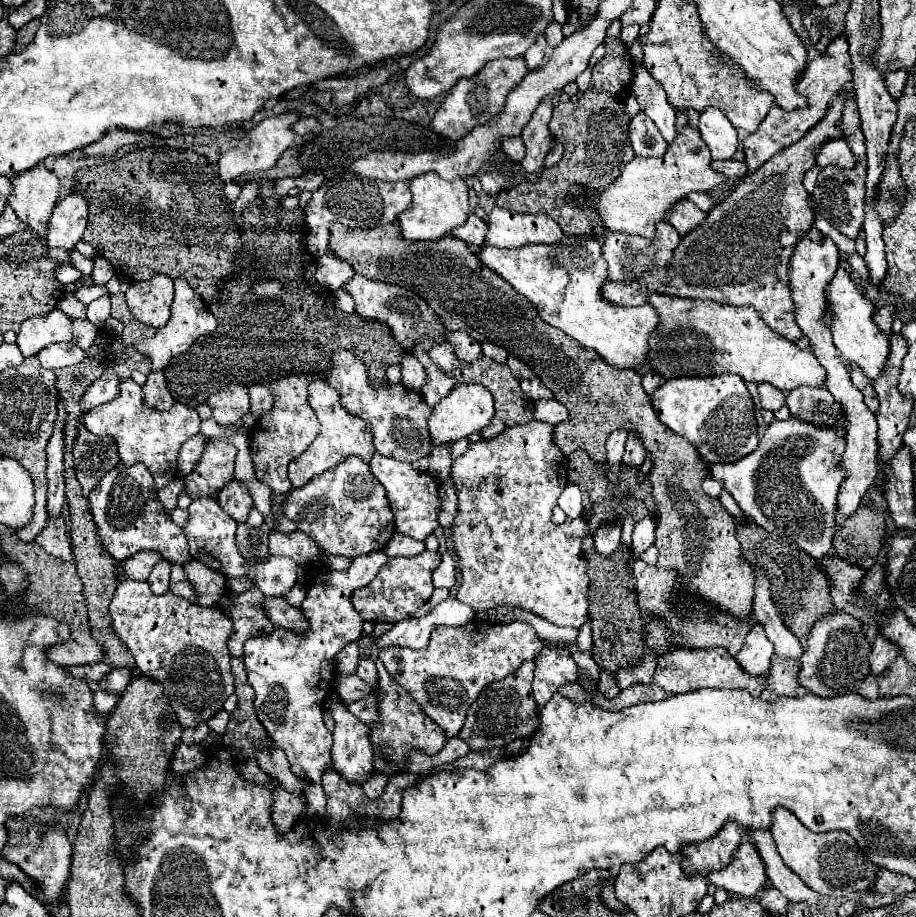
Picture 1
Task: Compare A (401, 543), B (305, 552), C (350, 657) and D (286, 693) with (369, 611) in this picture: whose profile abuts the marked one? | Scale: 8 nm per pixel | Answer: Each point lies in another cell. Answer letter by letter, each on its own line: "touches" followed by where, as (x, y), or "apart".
A: touches (401, 556)
B: apart
C: apart
D: touches (360, 588)

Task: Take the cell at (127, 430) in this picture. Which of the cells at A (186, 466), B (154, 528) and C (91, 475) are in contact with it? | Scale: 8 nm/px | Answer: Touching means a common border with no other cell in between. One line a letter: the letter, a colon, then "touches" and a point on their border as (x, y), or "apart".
A: touches (179, 451)
B: touches (146, 467)
C: touches (103, 435)

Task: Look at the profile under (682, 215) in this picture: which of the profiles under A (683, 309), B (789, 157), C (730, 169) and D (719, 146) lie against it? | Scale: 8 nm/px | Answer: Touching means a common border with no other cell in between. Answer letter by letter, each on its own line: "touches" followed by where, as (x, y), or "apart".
A: apart
B: touches (696, 226)
C: apart
D: apart

